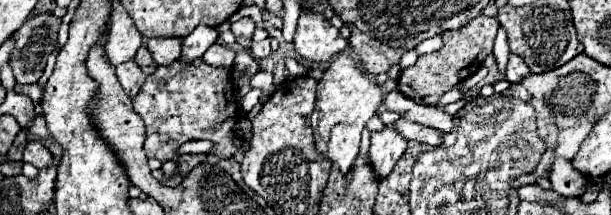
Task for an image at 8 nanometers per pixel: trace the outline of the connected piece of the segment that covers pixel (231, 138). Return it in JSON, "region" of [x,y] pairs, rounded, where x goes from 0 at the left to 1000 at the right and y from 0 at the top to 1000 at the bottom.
{"region":[[[282,288],[278,307],[255,326],[249,353],[239,363],[236,400],[229,409],[226,447],[216,456],[219,484],[219,521],[236,558],[239,577],[239,716],[242,735],[259,735],[262,753],[275,753],[285,744],[291,753],[295,716],[295,679],[308,651],[344,651],[347,679],[347,716],[354,716],[357,735],[380,735],[390,698],[386,651],[386,567],[390,567],[390,456],[383,447],[383,400],[380,400],[380,363],[376,363],[376,316],[363,316],[363,307],[340,307],[340,298],[298,298],[298,288]]]}

